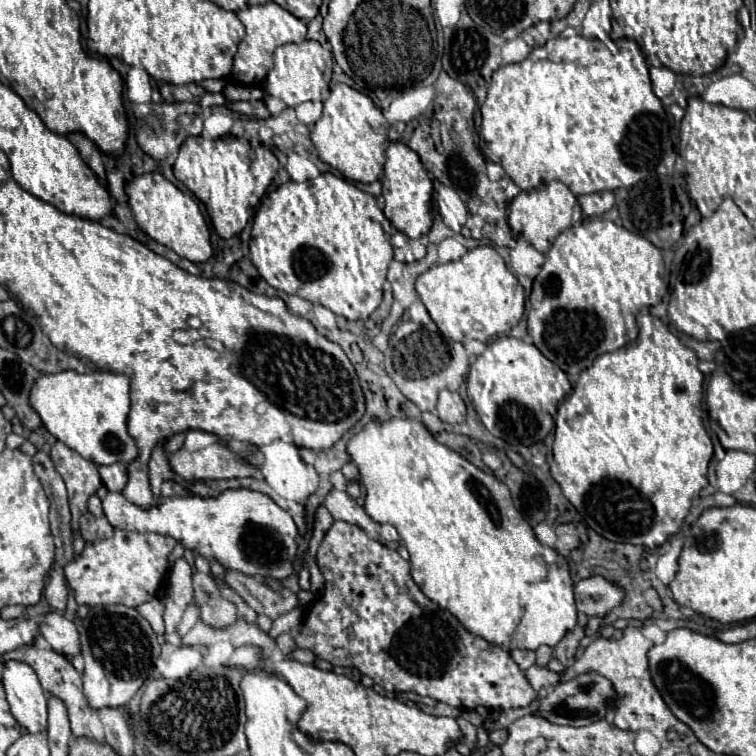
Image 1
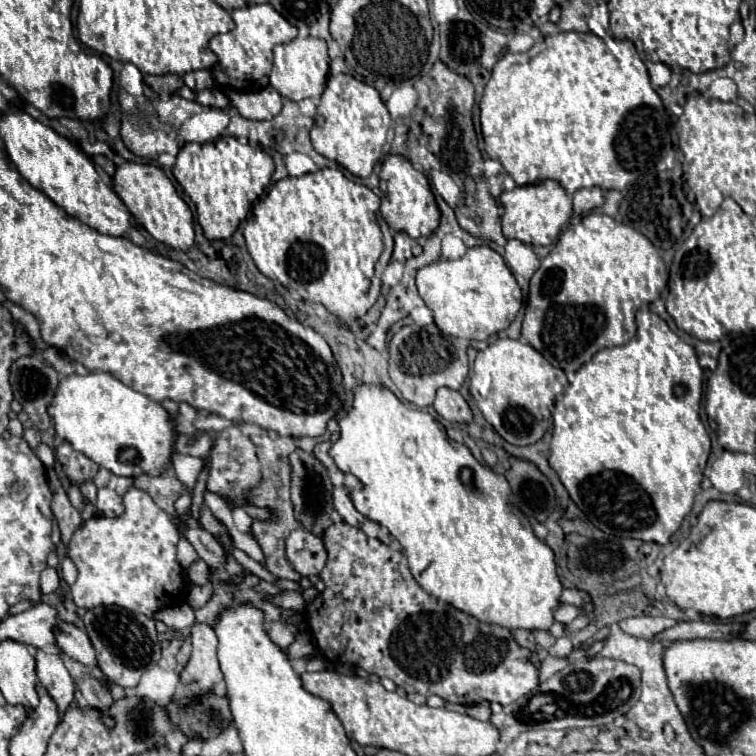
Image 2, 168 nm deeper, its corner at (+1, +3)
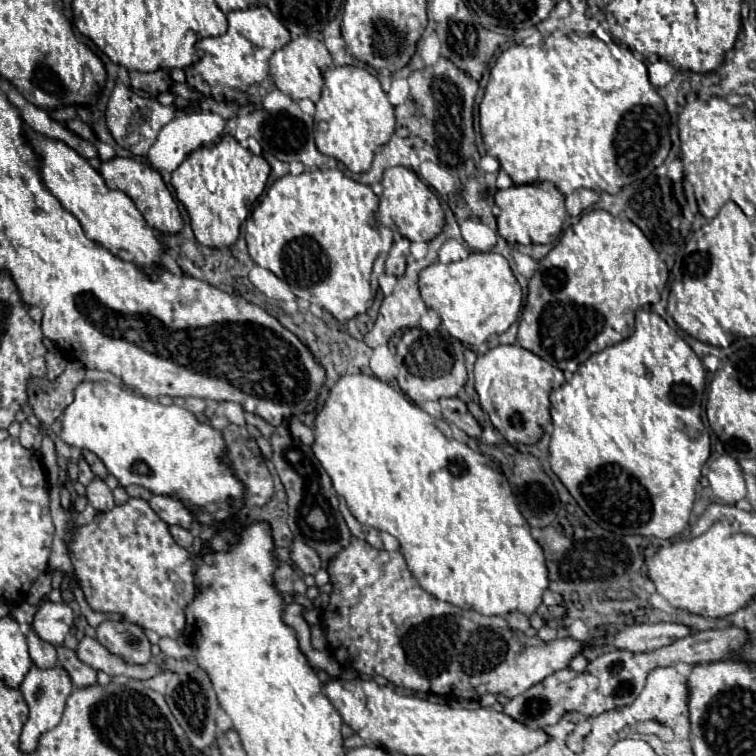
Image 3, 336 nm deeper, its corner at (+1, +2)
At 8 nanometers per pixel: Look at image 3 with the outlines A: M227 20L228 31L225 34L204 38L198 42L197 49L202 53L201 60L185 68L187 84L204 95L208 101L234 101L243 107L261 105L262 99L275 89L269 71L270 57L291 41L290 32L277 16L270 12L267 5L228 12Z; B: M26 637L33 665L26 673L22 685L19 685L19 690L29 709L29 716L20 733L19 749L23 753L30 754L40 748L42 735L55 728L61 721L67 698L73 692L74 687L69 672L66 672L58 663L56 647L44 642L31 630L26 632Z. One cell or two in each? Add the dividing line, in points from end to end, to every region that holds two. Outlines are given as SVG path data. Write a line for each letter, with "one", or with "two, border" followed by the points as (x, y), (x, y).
A: one
B: two, border (33, 665), (35, 664), (40, 668), (58, 665)

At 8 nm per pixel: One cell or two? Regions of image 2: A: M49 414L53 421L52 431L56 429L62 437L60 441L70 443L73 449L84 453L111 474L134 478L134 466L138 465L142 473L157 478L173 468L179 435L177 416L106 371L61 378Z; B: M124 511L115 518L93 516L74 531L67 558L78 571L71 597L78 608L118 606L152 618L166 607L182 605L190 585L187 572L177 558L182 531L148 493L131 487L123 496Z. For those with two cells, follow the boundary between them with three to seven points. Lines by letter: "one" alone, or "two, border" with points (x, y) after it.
A: one
B: one

